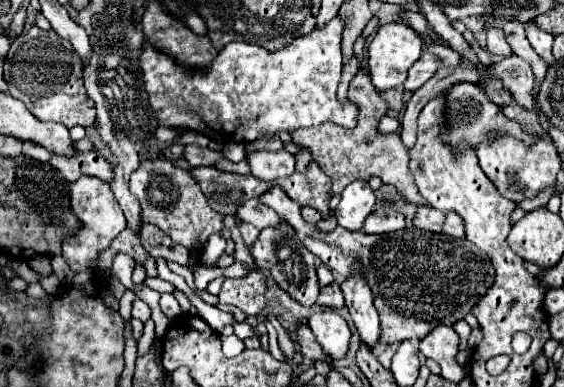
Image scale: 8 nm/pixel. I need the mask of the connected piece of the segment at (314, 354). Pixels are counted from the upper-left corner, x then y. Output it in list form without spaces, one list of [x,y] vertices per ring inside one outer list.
[[[298,323],[294,329],[294,335],[298,339],[298,349],[304,357],[312,359],[312,361],[332,361],[330,357],[326,357],[316,341],[316,337],[312,337],[312,329],[308,329],[308,325]]]

